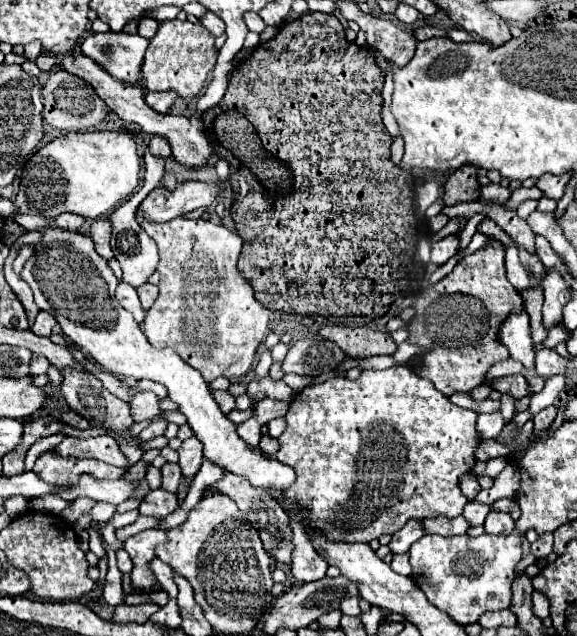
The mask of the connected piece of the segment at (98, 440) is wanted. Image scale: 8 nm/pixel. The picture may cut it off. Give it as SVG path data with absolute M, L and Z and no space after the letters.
M101 435L101 437L93 437L93 439L65 437L63 443L59 447L55 447L53 451L57 455L63 455L63 457L73 455L79 459L99 459L99 461L105 461L109 465L121 467L125 471L131 467L131 463L119 451L119 447L111 435Z

